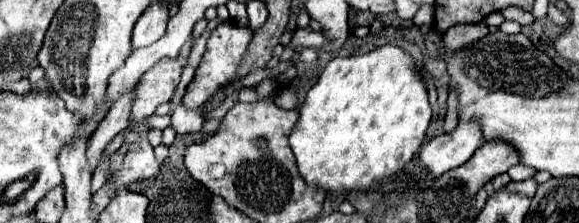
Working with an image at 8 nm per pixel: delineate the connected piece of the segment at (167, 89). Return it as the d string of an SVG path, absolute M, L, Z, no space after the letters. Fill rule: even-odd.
M181 55L177 59L163 59L151 71L147 71L141 83L133 89L133 107L129 119L145 119L155 113L157 105L167 103L179 85L185 63L187 59Z

